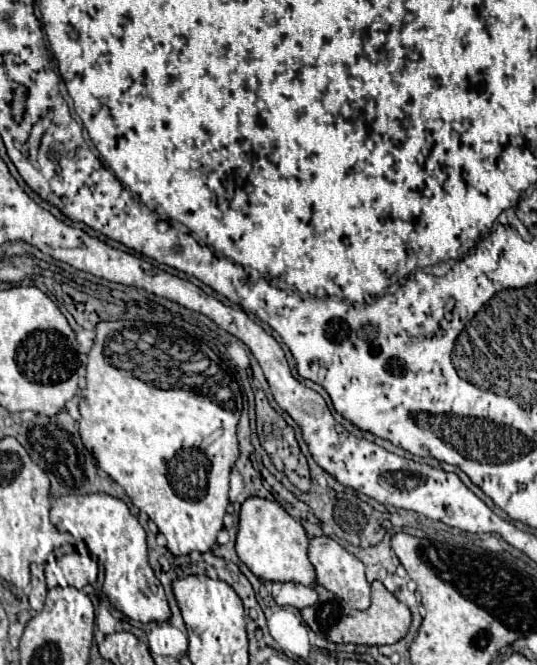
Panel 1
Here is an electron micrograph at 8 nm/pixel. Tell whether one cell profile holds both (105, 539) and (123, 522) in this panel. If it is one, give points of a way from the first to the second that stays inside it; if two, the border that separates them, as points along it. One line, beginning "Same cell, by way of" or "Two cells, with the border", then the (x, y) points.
Same cell, by way of (107, 534)

